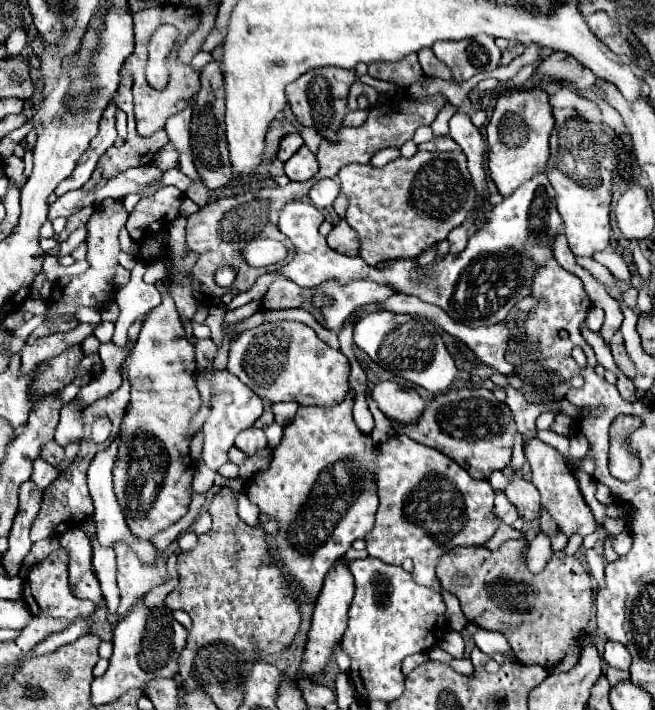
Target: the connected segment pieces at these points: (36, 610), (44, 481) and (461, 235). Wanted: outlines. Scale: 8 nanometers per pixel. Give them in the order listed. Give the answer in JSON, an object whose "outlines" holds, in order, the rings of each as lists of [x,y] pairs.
{"outlines":[[[[59,547],[57,551],[49,553],[43,561],[39,561],[27,575],[23,583],[23,599],[29,605],[33,615],[49,615],[49,617],[81,617],[81,615],[91,615],[95,611],[95,603],[89,599],[79,599],[71,593],[69,589],[69,551]]],[[[37,459],[35,463],[33,463],[33,475],[31,475],[31,481],[37,485],[37,489],[39,491],[45,491],[55,479],[57,479],[57,471],[55,471],[55,467],[53,465],[49,465],[45,459]]],[[[465,225],[453,229],[453,233],[449,233],[449,237],[447,237],[447,241],[449,241],[449,253],[451,255],[461,253],[461,249],[465,249],[465,245],[467,245],[467,239],[469,239],[469,231],[465,229]]]]}

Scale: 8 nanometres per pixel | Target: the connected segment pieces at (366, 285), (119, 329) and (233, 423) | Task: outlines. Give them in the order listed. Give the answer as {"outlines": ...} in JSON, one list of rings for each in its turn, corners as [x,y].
{"outlines":[[[[327,279],[315,289],[315,293],[311,297],[311,305],[315,309],[319,309],[319,299],[323,295],[331,295],[335,303],[327,311],[323,311],[323,321],[325,321],[327,329],[339,331],[357,307],[369,305],[373,301],[383,301],[385,297],[389,297],[391,291],[393,289],[379,285],[375,281],[339,283],[337,279]]],[[[137,261],[137,265],[131,271],[129,283],[117,291],[117,305],[121,309],[121,315],[115,323],[113,341],[119,347],[123,347],[127,343],[127,327],[141,313],[147,313],[161,303],[161,293],[157,291],[157,287],[143,281],[145,265],[147,265],[145,261]]],[[[213,365],[199,369],[197,371],[199,377],[205,377],[211,383],[211,391],[213,391],[213,403],[211,403],[211,415],[203,425],[203,461],[205,465],[223,465],[227,463],[227,449],[233,445],[237,433],[241,429],[251,427],[263,413],[263,403],[261,397],[257,397],[245,383],[241,383],[237,379],[237,375],[233,375],[227,369],[215,369]]]]}

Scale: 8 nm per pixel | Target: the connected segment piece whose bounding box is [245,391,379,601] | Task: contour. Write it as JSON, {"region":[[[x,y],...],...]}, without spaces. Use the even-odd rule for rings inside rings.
{"region":[[[349,391],[345,401],[335,405],[335,407],[299,407],[297,409],[297,415],[295,419],[285,427],[285,433],[283,433],[283,439],[281,443],[273,449],[273,457],[271,457],[271,465],[269,469],[265,471],[259,471],[257,475],[251,477],[245,493],[249,497],[251,503],[255,503],[263,515],[267,515],[271,521],[279,523],[279,531],[273,535],[271,543],[273,543],[273,549],[283,565],[283,569],[289,573],[289,577],[293,577],[293,585],[305,595],[307,601],[315,601],[321,593],[321,587],[323,587],[323,579],[325,579],[325,561],[337,561],[339,557],[345,555],[345,551],[351,549],[353,541],[355,539],[363,539],[367,533],[371,533],[373,525],[375,525],[375,513],[377,513],[377,507],[379,507],[379,499],[377,499],[377,487],[375,487],[375,481],[373,481],[373,471],[369,465],[373,465],[373,455],[375,455],[375,443],[371,437],[367,437],[365,433],[361,433],[351,417],[351,407],[353,407],[353,393]]]}

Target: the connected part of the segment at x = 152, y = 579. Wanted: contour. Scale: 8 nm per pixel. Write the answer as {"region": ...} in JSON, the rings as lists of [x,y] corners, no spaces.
{"region":[[[117,545],[115,553],[117,553],[117,585],[121,589],[121,607],[117,613],[123,617],[129,613],[131,605],[141,595],[145,595],[159,583],[167,583],[169,575],[161,555],[157,567],[149,567],[141,563],[131,549],[125,549],[125,545]]]}

